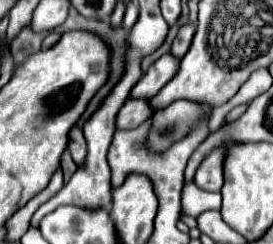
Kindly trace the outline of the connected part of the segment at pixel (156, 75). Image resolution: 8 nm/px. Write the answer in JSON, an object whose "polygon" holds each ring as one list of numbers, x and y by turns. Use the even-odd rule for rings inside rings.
{"polygon":[[171,53,157,59,149,67,149,71,137,81,137,85,131,91,131,97,153,97,153,95,157,95,165,87,165,83,169,83,175,77,179,63,181,63,181,59,173,57]]}

